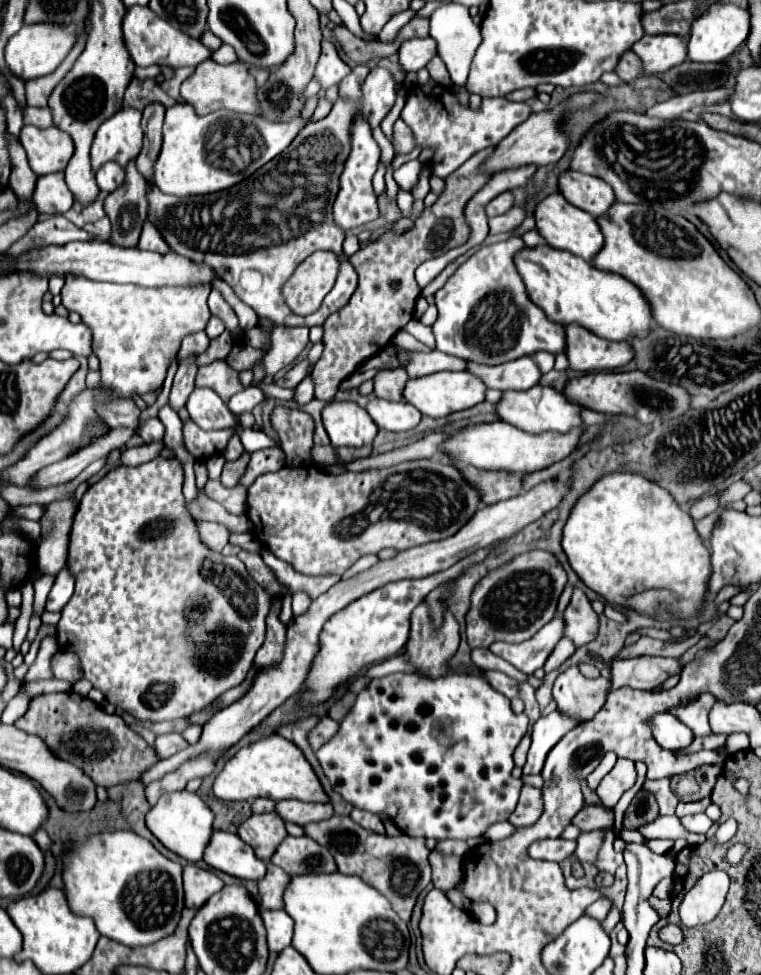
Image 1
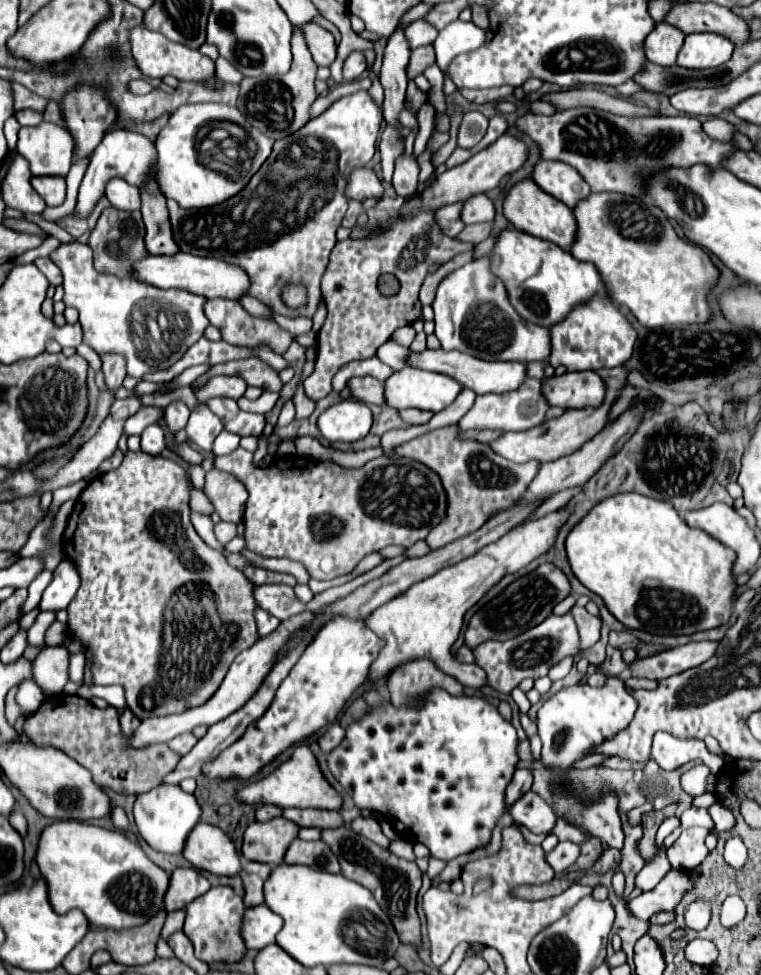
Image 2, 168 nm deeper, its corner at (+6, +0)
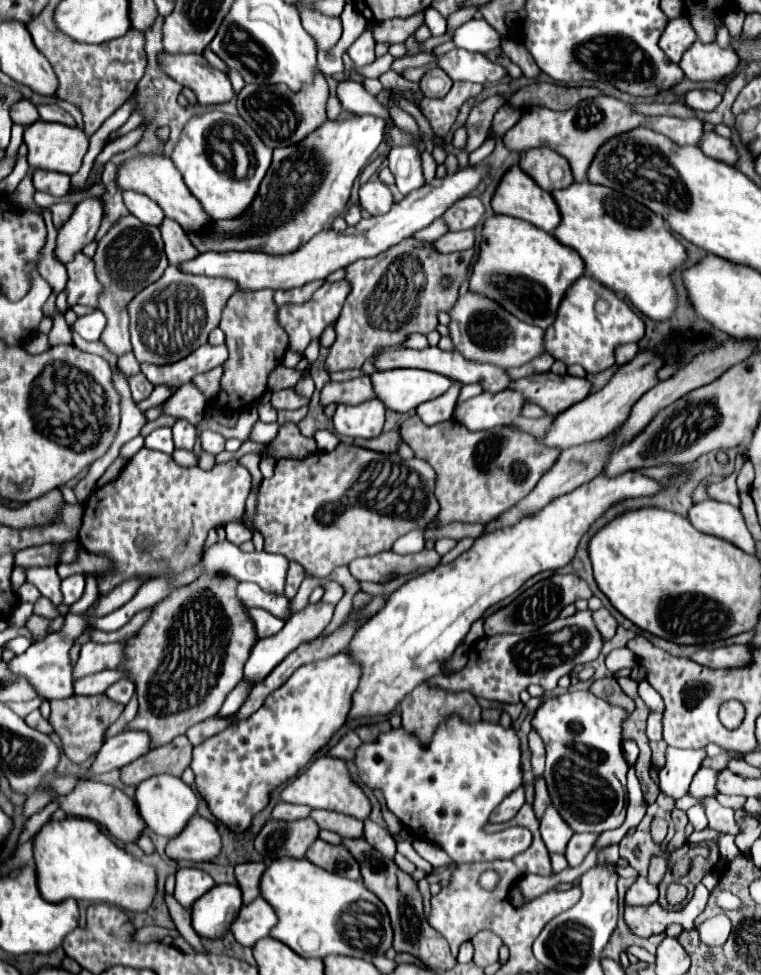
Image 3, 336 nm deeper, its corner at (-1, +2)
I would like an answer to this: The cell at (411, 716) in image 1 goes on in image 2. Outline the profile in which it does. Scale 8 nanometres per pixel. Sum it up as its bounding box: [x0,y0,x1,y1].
[327,689,519,861]

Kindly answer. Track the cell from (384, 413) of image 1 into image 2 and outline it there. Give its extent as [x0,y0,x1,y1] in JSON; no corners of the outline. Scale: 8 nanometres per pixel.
[399,409,433,425]

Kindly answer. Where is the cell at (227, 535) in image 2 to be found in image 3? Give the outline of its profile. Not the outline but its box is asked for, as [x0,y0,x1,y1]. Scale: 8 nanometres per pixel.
[224,523,252,545]

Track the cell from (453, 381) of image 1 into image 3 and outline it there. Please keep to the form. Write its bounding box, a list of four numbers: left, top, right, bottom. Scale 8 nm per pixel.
[370,369,454,413]

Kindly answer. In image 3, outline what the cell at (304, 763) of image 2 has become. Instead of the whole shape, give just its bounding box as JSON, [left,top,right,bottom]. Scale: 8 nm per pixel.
[280,755,370,821]

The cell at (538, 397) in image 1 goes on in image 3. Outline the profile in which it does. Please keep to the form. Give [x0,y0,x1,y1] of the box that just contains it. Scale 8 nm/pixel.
[454,389,526,431]

